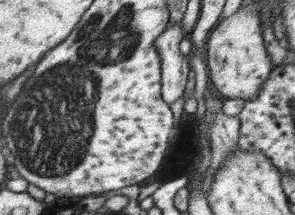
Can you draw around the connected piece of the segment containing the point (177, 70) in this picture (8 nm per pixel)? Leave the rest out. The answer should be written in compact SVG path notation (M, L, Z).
M168 23L163 32L156 36L154 47L161 58L161 92L163 100L173 104L182 98L190 71L189 56L183 55L179 44L184 38L183 23Z

